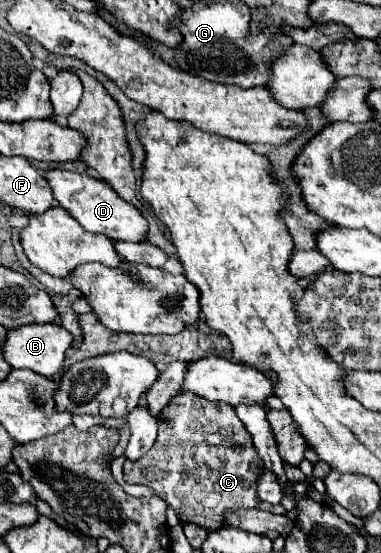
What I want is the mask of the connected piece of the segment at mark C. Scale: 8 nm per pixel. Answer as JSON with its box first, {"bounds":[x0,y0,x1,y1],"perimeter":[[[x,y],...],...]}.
{"bounds":[123,391,263,531],"perimeter":[[[183,391],[169,401],[169,405],[159,415],[159,435],[151,451],[137,461],[125,461],[123,479],[125,483],[137,483],[151,487],[169,507],[175,509],[183,523],[195,523],[207,531],[217,531],[225,527],[225,513],[239,509],[259,509],[257,481],[263,473],[263,459],[259,457],[247,429],[239,423],[235,409],[231,405],[217,405],[205,401],[195,393]]]}

